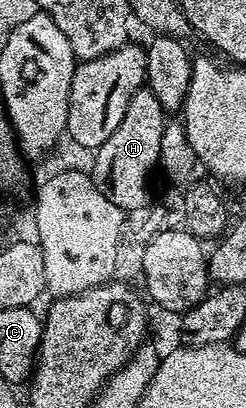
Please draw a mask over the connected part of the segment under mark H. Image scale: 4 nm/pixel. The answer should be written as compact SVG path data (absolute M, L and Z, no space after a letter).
M146 86L137 90L134 98L126 105L126 114L122 114L122 122L118 122L118 130L102 142L102 146L95 149L90 175L96 181L97 187L104 192L106 198L118 206L125 214L132 214L150 204L153 199L152 192L148 189L148 183L152 180L152 171L157 171L160 162L160 147L162 146L162 130L166 123L166 113L162 102L154 98L154 90Z

